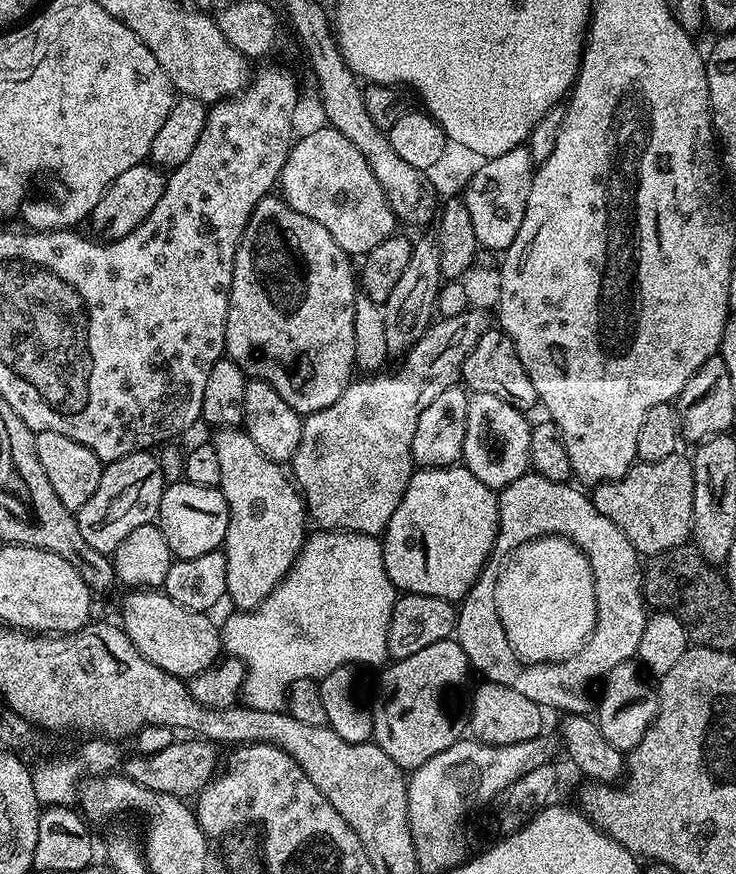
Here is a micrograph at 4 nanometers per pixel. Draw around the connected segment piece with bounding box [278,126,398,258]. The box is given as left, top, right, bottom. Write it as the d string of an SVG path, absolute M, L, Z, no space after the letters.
M331 126L316 128L297 139L288 152L286 166L282 166L278 181L279 195L298 214L314 218L318 226L326 226L330 238L342 246L349 257L362 258L378 242L397 231L396 215L390 210L374 178L374 170L362 158L358 146Z

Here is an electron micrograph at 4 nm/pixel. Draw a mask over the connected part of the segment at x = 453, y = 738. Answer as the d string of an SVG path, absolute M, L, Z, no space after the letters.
M455 638L422 646L418 654L410 654L410 658L389 663L384 670L376 684L376 697L370 703L372 740L382 750L386 750L390 758L394 758L396 765L405 770L417 768L422 766L422 762L434 758L434 754L442 754L442 750L461 740L470 724L470 708L466 703L470 696L470 665L462 646Z

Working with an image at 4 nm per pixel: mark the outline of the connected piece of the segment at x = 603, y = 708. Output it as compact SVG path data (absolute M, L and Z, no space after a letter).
M635 659L614 666L614 670L610 670L607 676L603 677L604 693L601 696L599 693L594 719L596 725L602 730L606 742L610 742L610 746L614 746L619 752L627 754L642 742L642 738L660 709L657 689L653 681L651 684L647 678L649 679Z

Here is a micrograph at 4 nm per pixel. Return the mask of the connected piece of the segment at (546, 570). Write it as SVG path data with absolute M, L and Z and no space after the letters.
M539 536L518 546L499 569L496 609L508 641L521 661L534 665L569 660L596 630L596 583L586 554L564 536Z

